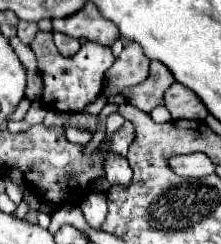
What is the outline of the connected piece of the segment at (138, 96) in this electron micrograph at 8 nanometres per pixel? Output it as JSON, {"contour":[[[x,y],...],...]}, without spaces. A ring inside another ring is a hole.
{"contour":[[[152,61],[150,63],[150,75],[148,75],[148,79],[142,81],[140,85],[124,89],[124,95],[126,95],[128,103],[132,103],[138,109],[150,113],[156,105],[162,105],[164,91],[172,83],[174,83],[174,77],[168,71],[168,67],[162,65],[160,61]]]}

